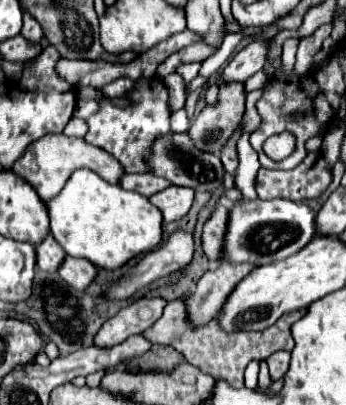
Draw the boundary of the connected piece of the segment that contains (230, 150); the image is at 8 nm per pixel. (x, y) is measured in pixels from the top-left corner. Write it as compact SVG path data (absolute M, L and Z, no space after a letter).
M238 128L236 134L230 138L230 142L222 148L222 154L220 154L220 160L222 160L224 168L226 168L226 172L232 174L232 176L234 176L234 172L236 172L236 168L238 168L238 152L236 152L236 136L238 136L238 134L240 134L240 128Z

